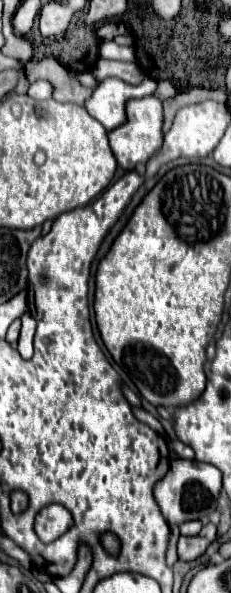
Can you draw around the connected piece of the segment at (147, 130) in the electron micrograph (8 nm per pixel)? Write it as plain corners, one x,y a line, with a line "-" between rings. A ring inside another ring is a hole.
152,95
142,97
142,99
132,99
132,101
128,101
126,111
128,111
128,121
124,123
124,127
116,127
114,131
110,131
108,139
110,139
110,147
114,151
118,165
124,171
134,171
138,163
148,163
162,147
162,139
164,139
162,101

